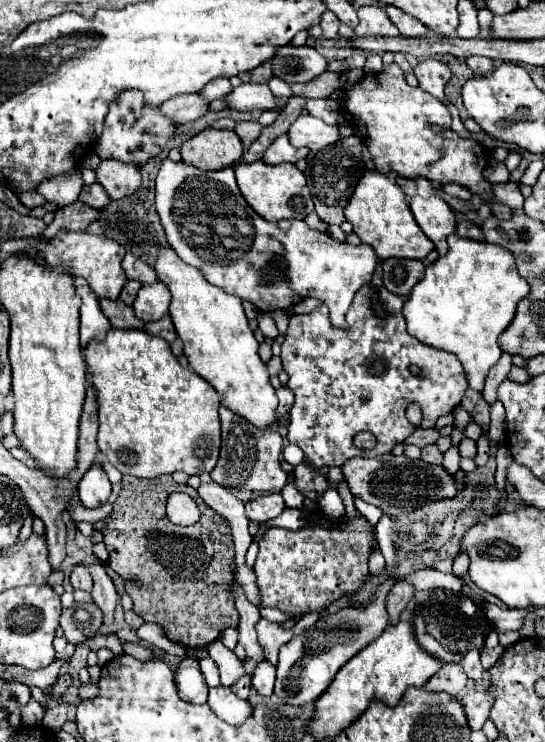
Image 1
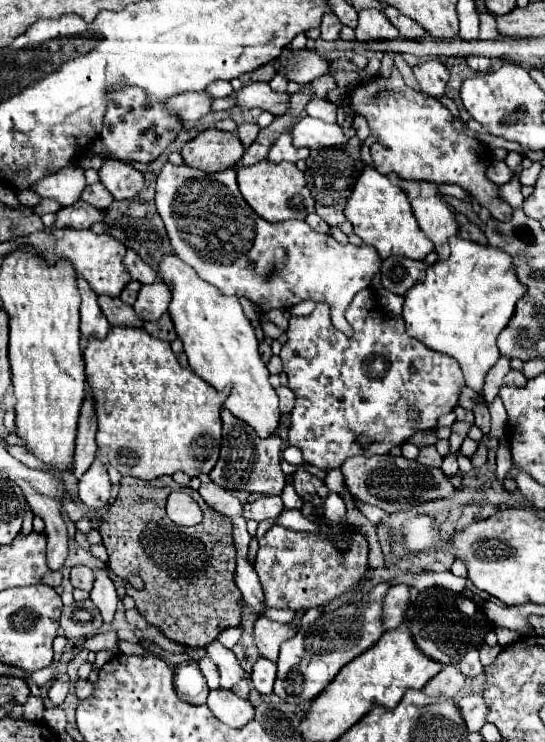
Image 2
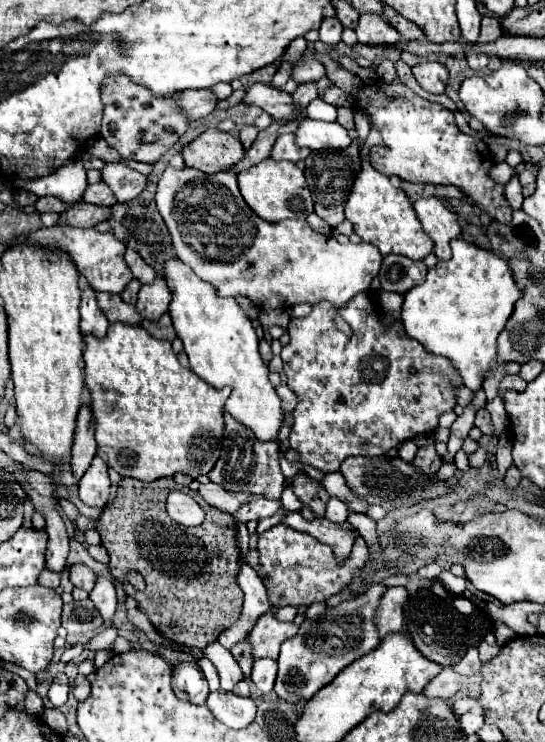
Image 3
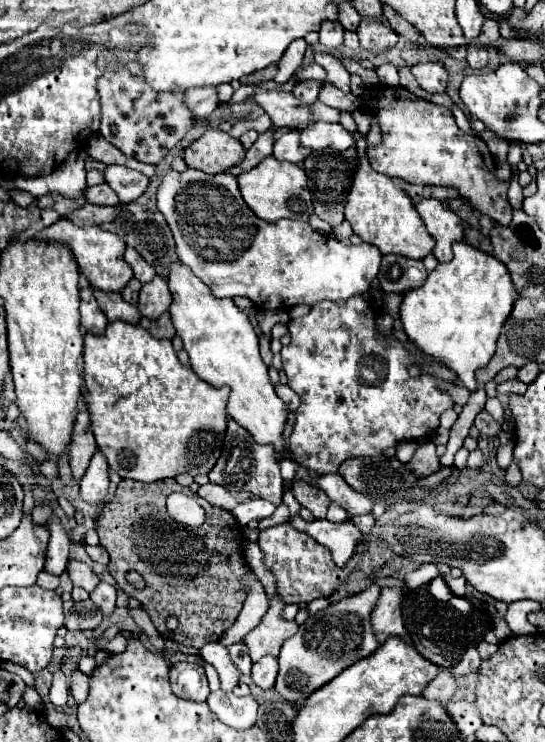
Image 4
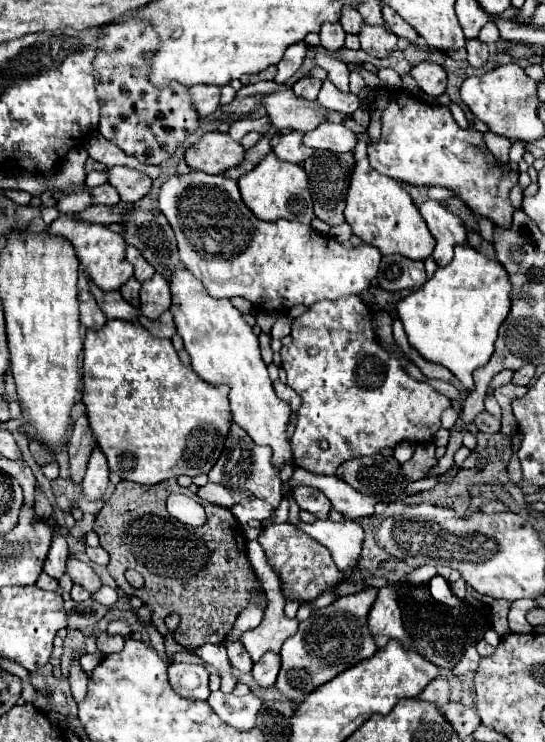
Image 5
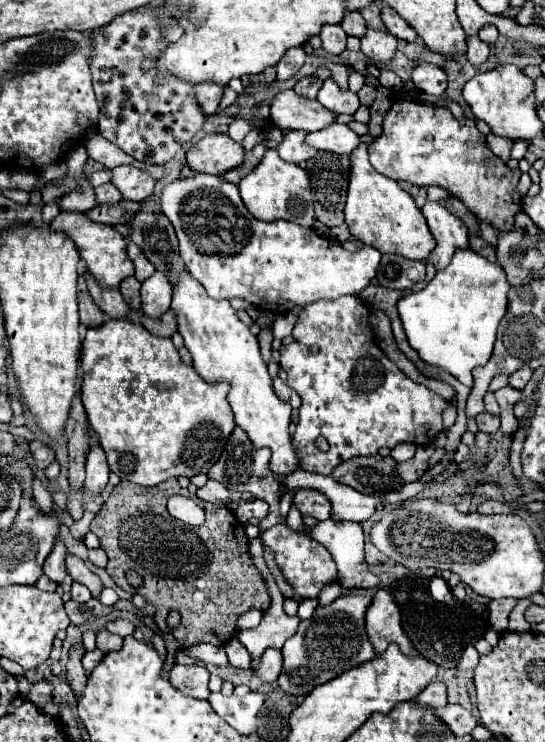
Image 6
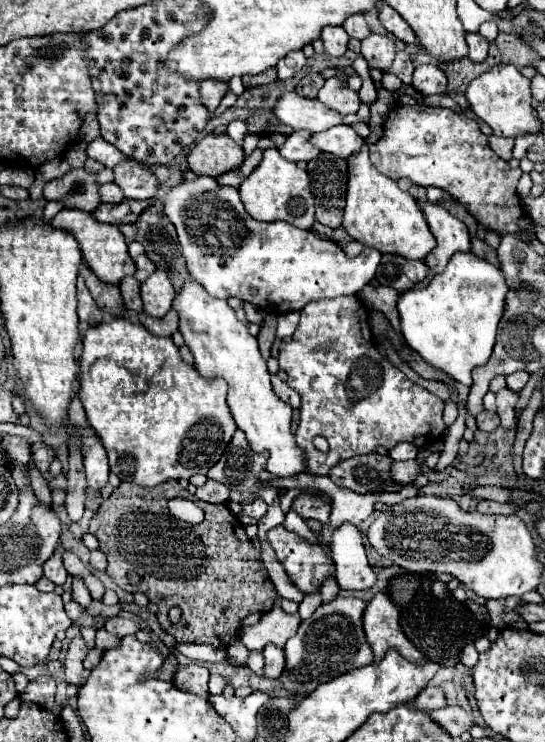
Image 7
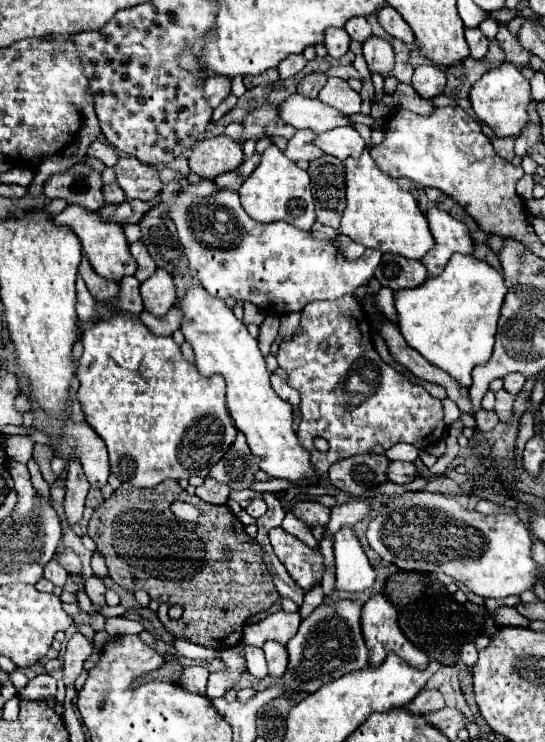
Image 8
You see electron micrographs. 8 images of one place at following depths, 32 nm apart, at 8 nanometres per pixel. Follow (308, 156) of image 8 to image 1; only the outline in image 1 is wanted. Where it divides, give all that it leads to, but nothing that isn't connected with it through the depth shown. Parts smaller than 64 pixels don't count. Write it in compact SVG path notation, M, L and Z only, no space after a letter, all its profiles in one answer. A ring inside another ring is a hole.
M282 134L280 138L276 138L270 148L264 154L264 162L268 164L282 164L282 162L298 162L302 158L302 148L296 150L294 146L290 146L290 140L286 134Z

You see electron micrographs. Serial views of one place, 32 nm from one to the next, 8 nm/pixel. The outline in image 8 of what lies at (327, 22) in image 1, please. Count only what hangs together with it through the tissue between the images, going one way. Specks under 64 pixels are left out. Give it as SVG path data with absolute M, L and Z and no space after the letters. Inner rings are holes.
M328 28L326 30L326 40L324 46L332 58L342 58L348 52L350 46L350 36L344 28Z

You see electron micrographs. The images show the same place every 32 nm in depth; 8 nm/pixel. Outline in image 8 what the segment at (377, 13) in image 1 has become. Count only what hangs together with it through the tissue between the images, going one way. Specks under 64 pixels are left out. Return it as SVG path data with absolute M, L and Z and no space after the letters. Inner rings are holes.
M372 36L362 46L364 46L364 60L368 66L368 72L390 78L392 70L394 70L394 48L392 48L392 44L378 38L378 36Z

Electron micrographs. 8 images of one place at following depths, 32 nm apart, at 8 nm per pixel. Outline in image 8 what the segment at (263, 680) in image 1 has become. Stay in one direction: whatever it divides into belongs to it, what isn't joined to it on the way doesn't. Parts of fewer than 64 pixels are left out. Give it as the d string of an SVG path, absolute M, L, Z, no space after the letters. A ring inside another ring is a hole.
M270 640L270 642L264 642L262 650L266 654L270 676L280 678L288 670L288 650L286 650L286 646L280 644L280 642Z

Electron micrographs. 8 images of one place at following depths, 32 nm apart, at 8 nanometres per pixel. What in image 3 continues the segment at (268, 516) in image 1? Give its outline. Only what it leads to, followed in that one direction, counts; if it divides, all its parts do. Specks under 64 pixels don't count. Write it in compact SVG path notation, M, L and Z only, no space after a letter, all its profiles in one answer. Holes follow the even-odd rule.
M256 498L256 500L250 500L246 504L242 504L236 512L236 518L240 522L250 522L250 520L262 520L262 518L268 518L272 516L282 504L280 502L272 502L272 500L266 500L266 498Z

